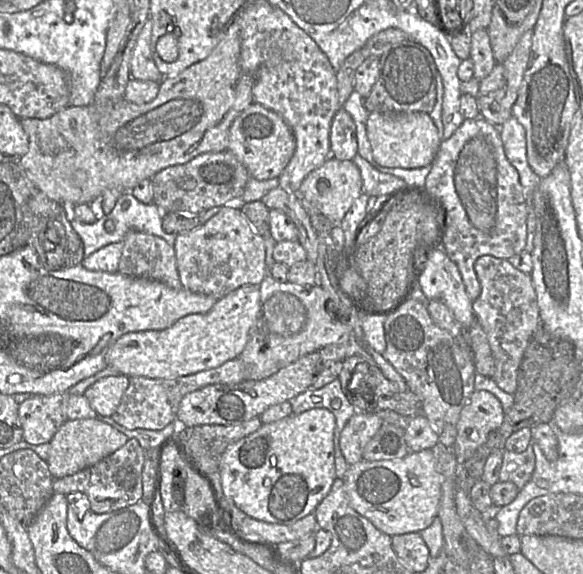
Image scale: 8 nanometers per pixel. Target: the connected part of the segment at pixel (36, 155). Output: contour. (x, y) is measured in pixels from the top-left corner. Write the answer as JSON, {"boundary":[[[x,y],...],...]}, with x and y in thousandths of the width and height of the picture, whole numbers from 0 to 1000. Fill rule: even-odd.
{"boundary":[[[405,31],[352,103],[298,134],[281,134],[271,166],[256,179],[238,183],[209,171],[187,199],[170,199],[156,179],[117,185],[79,207],[34,207],[50,244],[48,265],[31,280],[34,291],[86,347],[127,361],[153,355],[187,331],[226,334],[242,315],[286,291],[317,286],[348,267],[389,261],[398,213],[436,179],[434,136],[412,115],[412,89],[413,52]]]}

